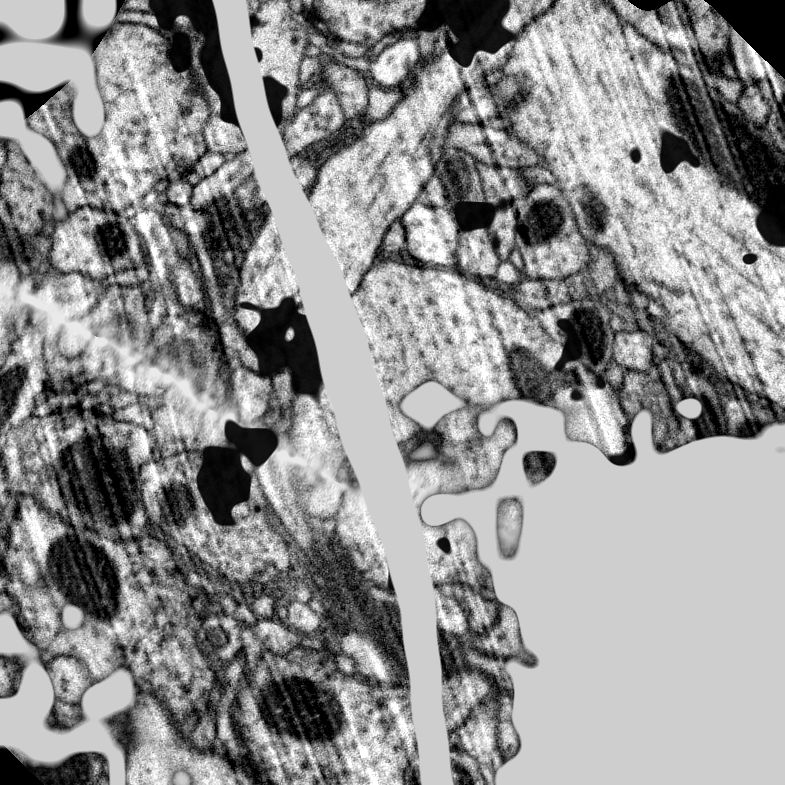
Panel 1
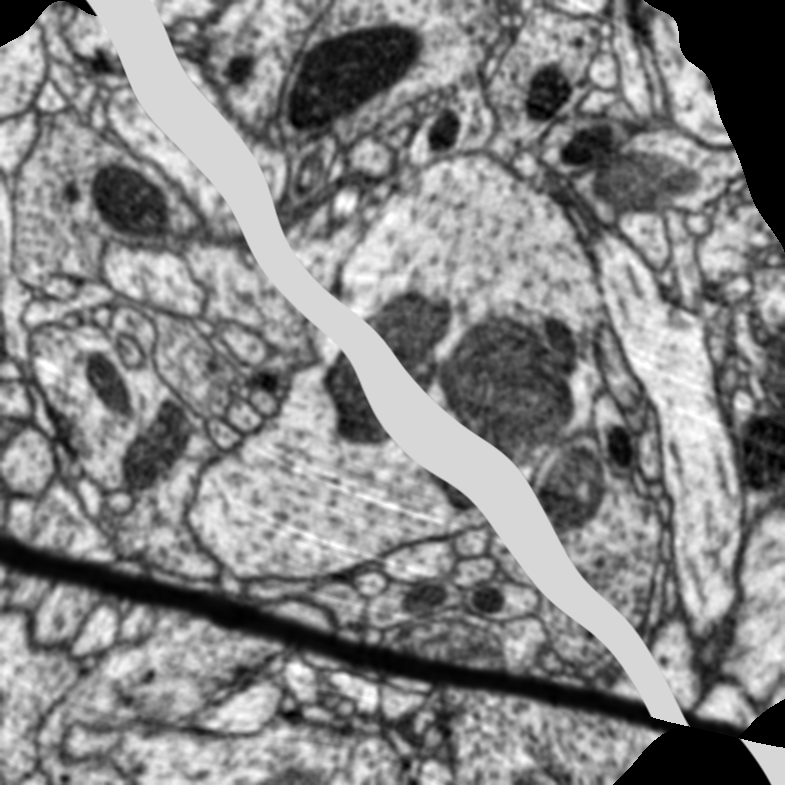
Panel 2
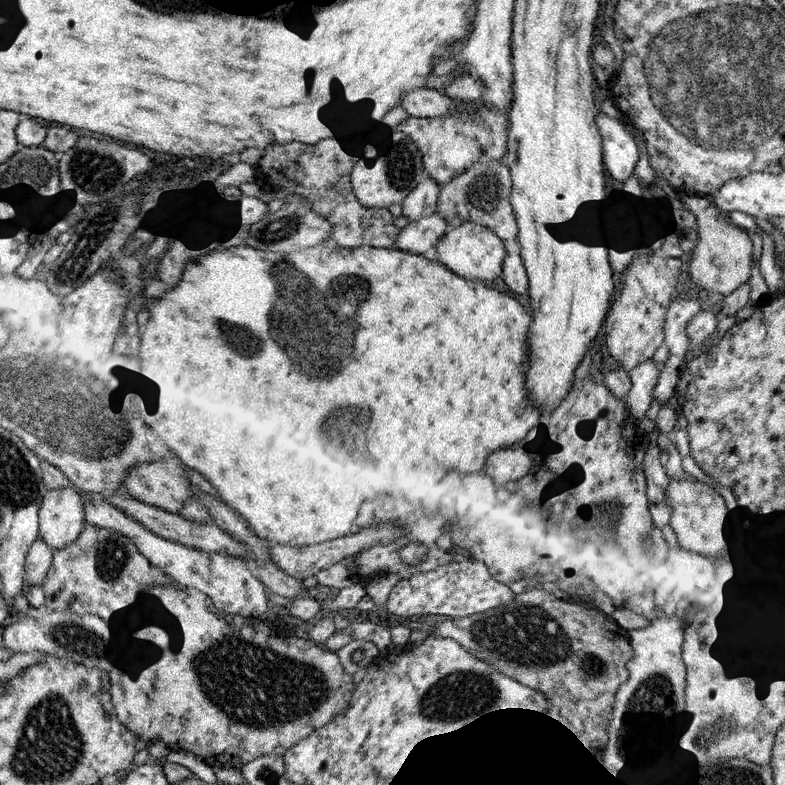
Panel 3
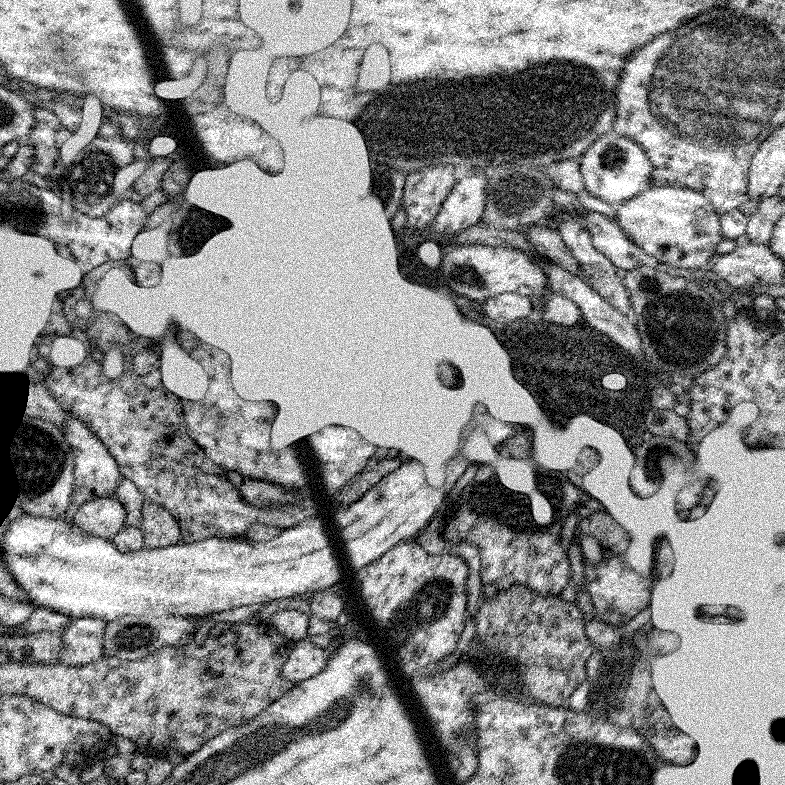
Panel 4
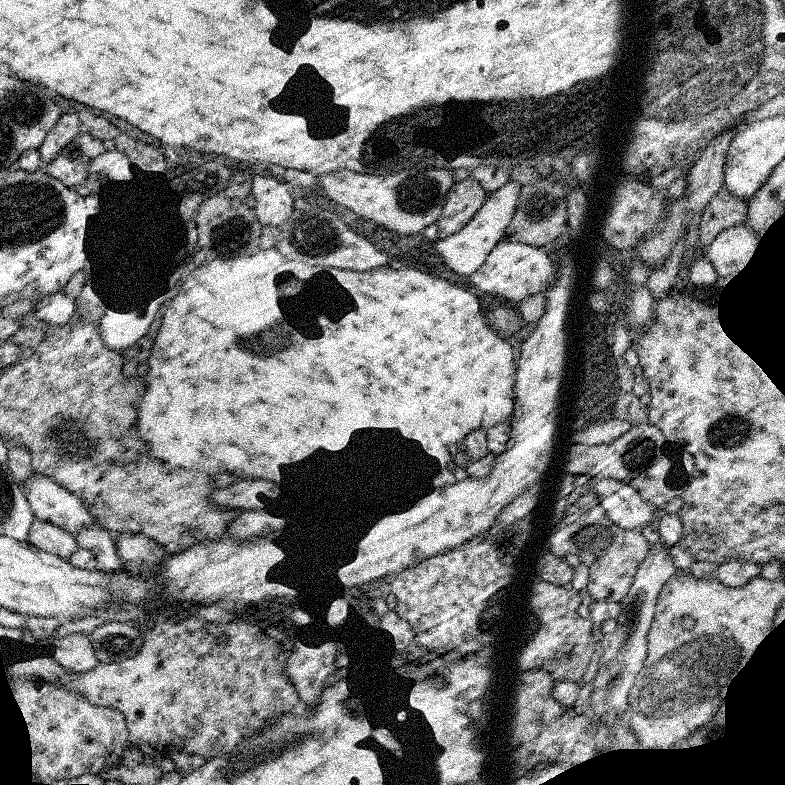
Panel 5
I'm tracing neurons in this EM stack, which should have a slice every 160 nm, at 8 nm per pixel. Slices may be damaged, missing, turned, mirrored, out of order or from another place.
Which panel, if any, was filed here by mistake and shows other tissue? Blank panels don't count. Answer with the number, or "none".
none

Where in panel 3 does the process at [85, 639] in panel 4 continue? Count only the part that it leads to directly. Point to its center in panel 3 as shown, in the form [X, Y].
[53, 734]

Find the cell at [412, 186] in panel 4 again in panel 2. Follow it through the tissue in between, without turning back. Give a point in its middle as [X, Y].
[472, 571]

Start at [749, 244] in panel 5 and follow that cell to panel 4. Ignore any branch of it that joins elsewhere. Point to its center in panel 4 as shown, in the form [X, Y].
[752, 264]

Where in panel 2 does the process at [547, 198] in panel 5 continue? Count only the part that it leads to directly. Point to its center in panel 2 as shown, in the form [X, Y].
[403, 601]

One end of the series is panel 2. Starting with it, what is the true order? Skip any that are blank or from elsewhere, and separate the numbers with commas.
2, 3, 1, 5, 4

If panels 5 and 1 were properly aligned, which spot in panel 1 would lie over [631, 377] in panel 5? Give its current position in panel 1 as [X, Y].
[178, 184]

